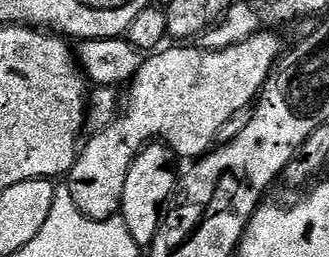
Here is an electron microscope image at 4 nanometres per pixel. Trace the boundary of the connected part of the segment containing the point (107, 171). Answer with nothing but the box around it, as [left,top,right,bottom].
[67,29,283,222]

